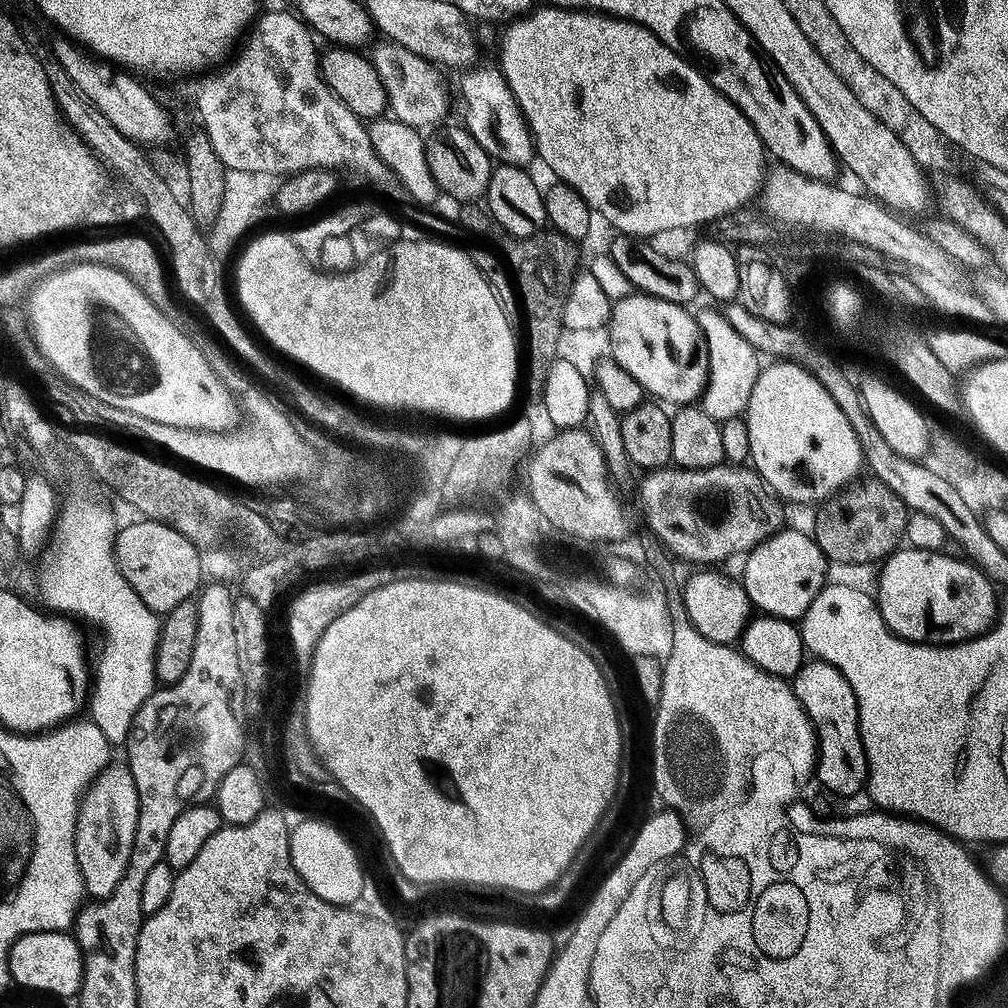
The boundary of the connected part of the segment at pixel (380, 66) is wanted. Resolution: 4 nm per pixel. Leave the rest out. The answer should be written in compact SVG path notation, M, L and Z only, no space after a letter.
M381 39L379 43L371 45L370 59L374 70L378 70L378 78L382 78L388 99L387 111L393 116L391 119L406 125L409 130L438 123L448 112L448 88L440 77L441 69L426 58L418 58L418 54L406 50L406 46L398 46L393 40Z

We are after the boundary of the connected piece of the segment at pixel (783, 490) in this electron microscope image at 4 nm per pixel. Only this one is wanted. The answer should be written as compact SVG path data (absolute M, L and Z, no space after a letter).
M789 362L769 364L772 364L769 368L768 365L761 367L754 382L754 390L750 390L746 415L743 417L748 427L748 452L752 455L750 464L781 501L815 505L836 495L861 475L860 468L862 470L865 467L862 446L849 419L842 414L822 383L807 369Z

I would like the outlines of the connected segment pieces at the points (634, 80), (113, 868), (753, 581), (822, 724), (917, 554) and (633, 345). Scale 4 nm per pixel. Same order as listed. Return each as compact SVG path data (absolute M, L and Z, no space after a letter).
M549 6L540 9L537 7L520 19L511 21L503 30L504 41L500 44L498 64L532 132L535 155L556 175L553 177L557 181L578 190L578 194L588 203L593 213L599 219L601 216L606 223L613 224L617 233L635 238L652 238L650 236L656 236L659 232L676 232L679 228L699 229L712 219L737 212L757 199L766 179L766 149L762 138L758 138L758 130L754 130L746 114L742 114L738 106L734 106L734 102L727 100L695 63L689 62L681 53L666 46L648 28L632 20L621 20L618 16L609 16L603 12Z
M109 763L88 785L76 811L76 857L84 891L89 897L105 900L122 882L134 846L138 826L139 796L127 763Z
M778 531L743 557L742 583L748 601L753 609L765 616L799 621L810 602L814 602L814 598L826 586L825 576L830 561L822 554L815 539L807 531L804 532Z
M812 658L800 665L796 675L791 677L790 683L792 693L798 698L802 710L806 710L812 728L816 731L815 779L820 779L821 786L836 796L856 796L859 792L863 793L868 783L868 763L860 737L858 702L854 698L854 690L850 690L850 682L846 682L846 678L834 666L830 666L830 662Z
M901 547L879 565L874 599L887 626L896 636L912 643L929 643L937 646L964 643L983 636L998 615L997 589L988 576L967 559L955 560L943 556L943 551L927 552L926 549Z
M633 294L613 303L611 320L607 324L612 343L611 358L616 360L622 370L626 370L626 374L632 375L641 384L649 397L665 405L695 405L708 386L708 347L704 345L700 324L695 315L688 311L687 307L657 297Z

